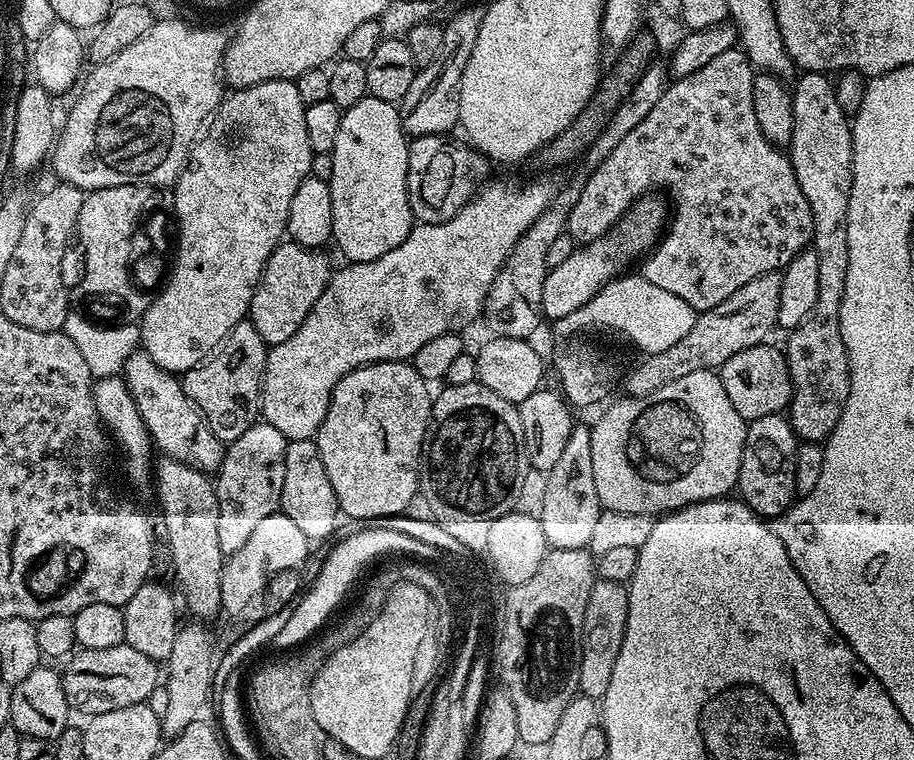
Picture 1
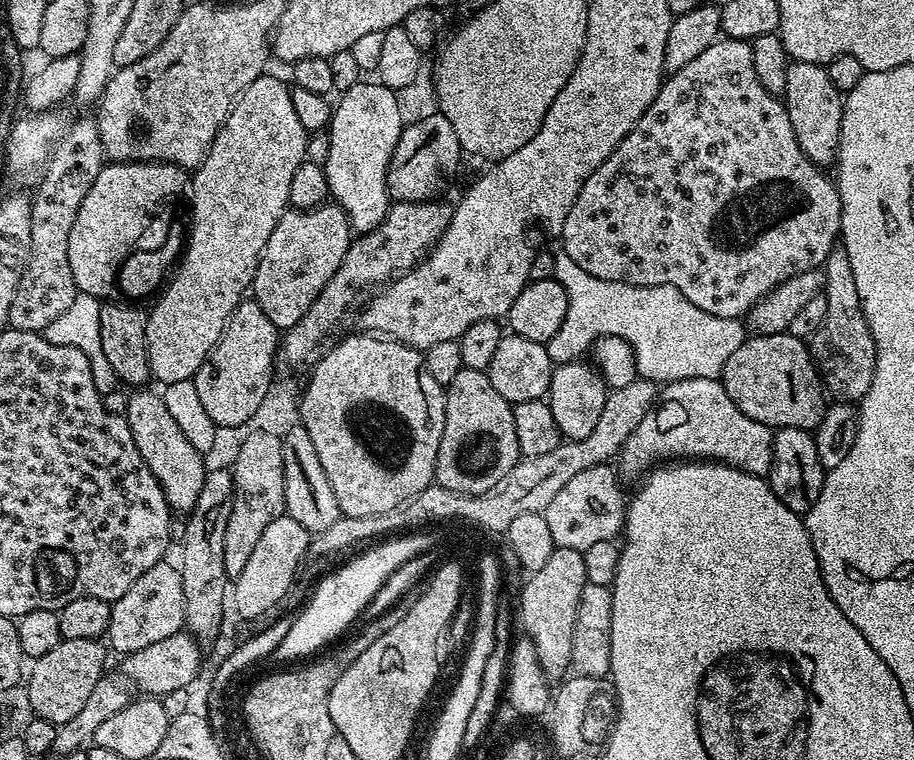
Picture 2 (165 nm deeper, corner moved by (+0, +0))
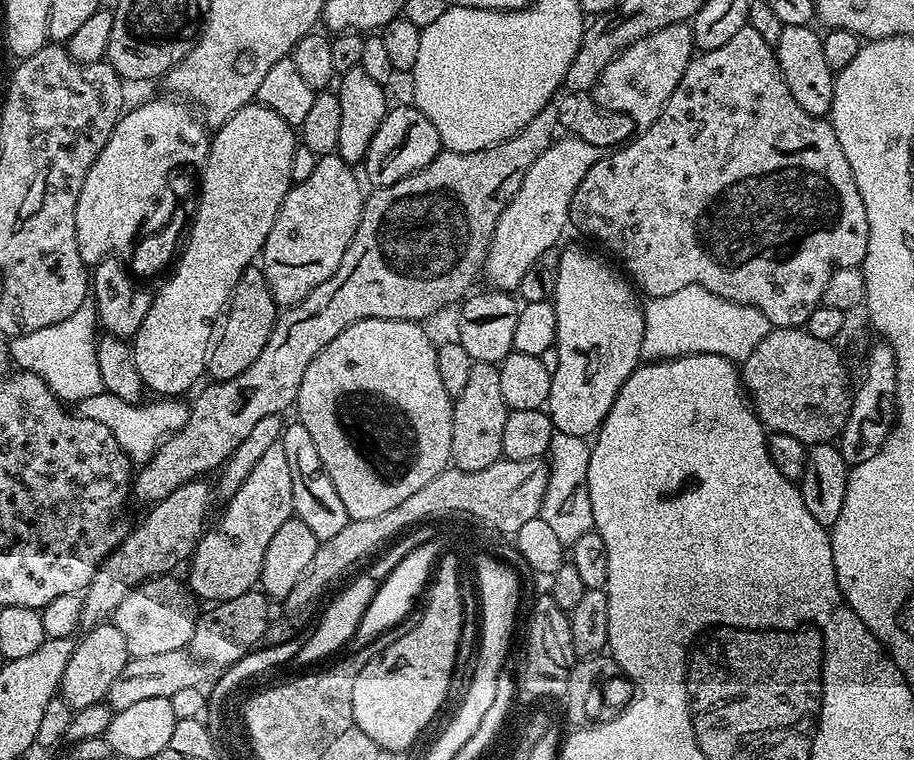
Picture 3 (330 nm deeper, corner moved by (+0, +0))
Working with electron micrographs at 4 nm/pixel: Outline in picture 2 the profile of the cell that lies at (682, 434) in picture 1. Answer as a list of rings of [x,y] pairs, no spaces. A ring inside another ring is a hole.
[[[719,379],[673,380],[659,389],[658,399],[652,409],[644,415],[642,422],[638,422],[638,426],[634,426],[634,434],[626,438],[618,453],[618,461],[620,460],[618,468],[623,475],[625,472],[628,476],[643,477],[649,470],[667,461],[664,460],[667,456],[676,456],[672,458],[680,462],[719,462],[742,470],[746,474],[767,477],[772,465],[773,435],[773,429],[766,427],[762,422],[754,422],[754,418],[746,418],[746,414],[742,414],[742,410],[734,406],[730,394],[726,394],[724,385]]]

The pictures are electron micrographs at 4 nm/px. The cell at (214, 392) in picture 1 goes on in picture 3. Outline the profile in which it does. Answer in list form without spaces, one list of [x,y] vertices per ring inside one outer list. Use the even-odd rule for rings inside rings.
[[[250,266],[244,271],[242,278],[238,278],[228,299],[226,311],[222,316],[224,333],[221,336],[219,333],[211,345],[206,365],[207,375],[213,381],[219,382],[245,372],[250,362],[254,362],[258,354],[262,354],[266,342],[270,342],[277,315],[278,305],[268,289],[263,267]]]

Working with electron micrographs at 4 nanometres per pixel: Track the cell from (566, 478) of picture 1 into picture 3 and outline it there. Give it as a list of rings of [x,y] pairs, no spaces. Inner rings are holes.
[[[568,248],[554,264],[554,347],[558,366],[552,369],[546,411],[555,431],[585,438],[591,437],[603,424],[626,378],[640,367],[644,333],[644,309],[637,289],[611,259],[603,260],[601,253],[596,252],[588,248]]]

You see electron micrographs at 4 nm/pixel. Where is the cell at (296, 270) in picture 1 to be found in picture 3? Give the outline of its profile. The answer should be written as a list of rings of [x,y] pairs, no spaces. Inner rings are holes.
[[[339,154],[322,156],[317,159],[310,178],[293,183],[288,189],[286,198],[278,210],[278,218],[274,218],[274,226],[270,226],[270,234],[266,238],[262,253],[264,277],[277,305],[291,306],[302,302],[302,298],[306,298],[310,290],[322,286],[322,282],[330,279],[334,270],[342,266],[342,257],[345,256],[358,230],[366,199],[365,189],[360,189],[361,177],[356,177],[352,172],[355,172],[353,165],[347,164]]]

